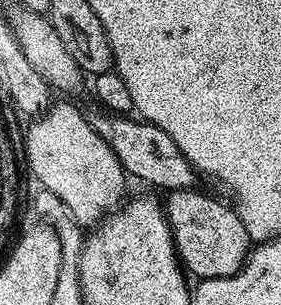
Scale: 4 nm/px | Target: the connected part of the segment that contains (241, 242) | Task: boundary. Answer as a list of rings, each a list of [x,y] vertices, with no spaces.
[[[196,188],[173,190],[167,198],[168,202],[163,203],[164,213],[168,215],[168,223],[172,229],[172,242],[176,246],[176,253],[185,271],[196,280],[225,278],[237,274],[248,260],[250,239],[242,220],[231,205],[227,201],[219,202],[208,194],[199,194]]]

